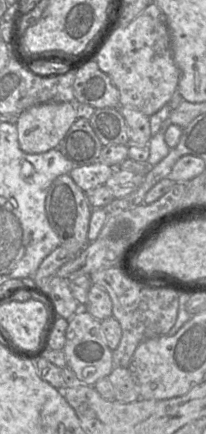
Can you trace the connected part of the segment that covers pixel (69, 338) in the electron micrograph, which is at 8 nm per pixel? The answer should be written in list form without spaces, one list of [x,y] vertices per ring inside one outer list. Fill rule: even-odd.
[[[79,309],[67,320],[66,342],[62,349],[66,356],[67,366],[75,373],[79,381],[93,386],[99,379],[107,378],[114,368],[113,350],[104,341],[100,321],[85,309]]]

